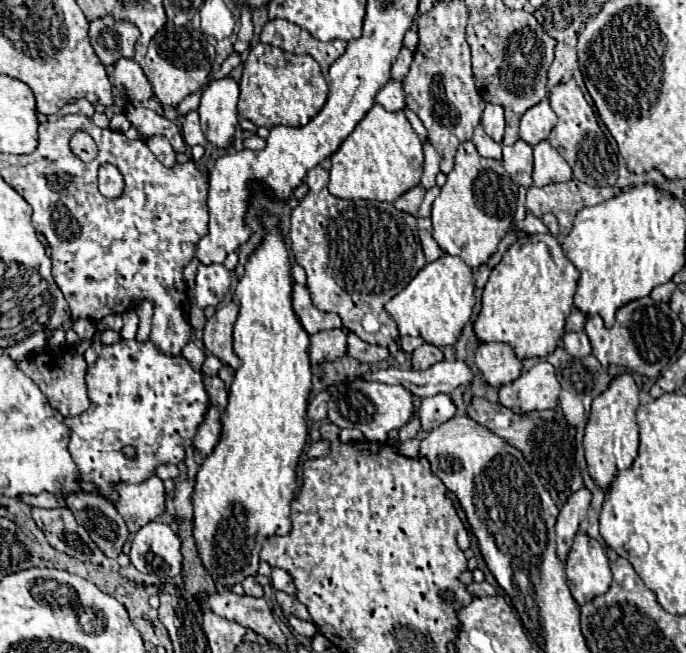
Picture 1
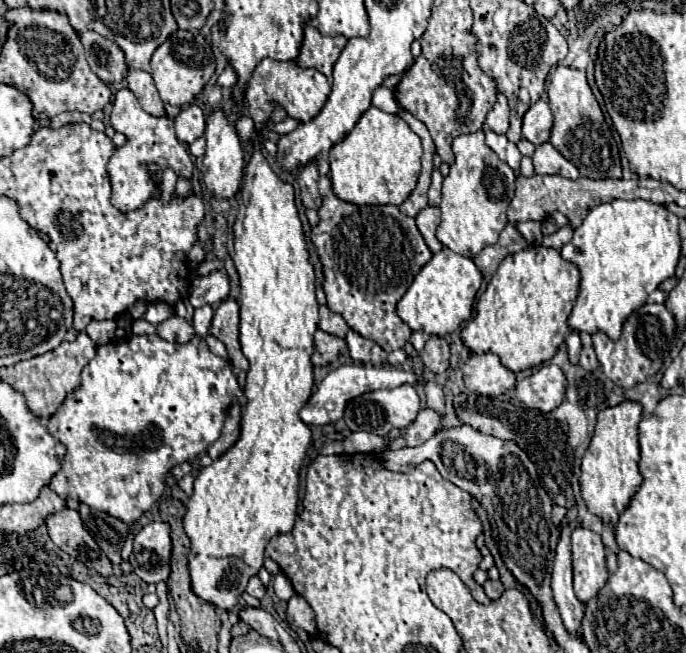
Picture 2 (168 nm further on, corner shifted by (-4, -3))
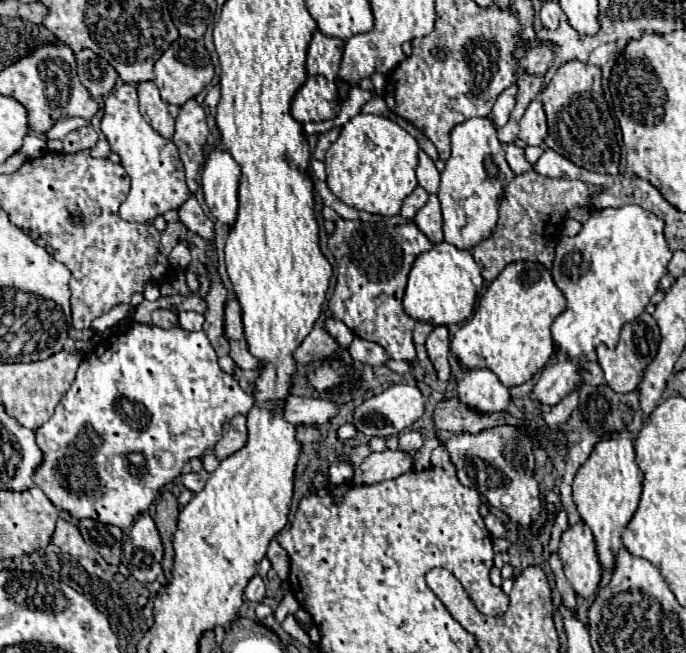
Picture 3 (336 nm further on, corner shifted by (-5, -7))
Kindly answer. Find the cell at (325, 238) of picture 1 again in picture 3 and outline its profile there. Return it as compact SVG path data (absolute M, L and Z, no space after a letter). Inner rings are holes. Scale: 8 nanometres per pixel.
M338 219L328 249L338 263L338 281L328 301L332 315L354 335L382 345L390 359L412 361L416 357L412 343L414 321L404 313L402 297L416 257L432 249L428 237L414 223L384 225L384 221Z

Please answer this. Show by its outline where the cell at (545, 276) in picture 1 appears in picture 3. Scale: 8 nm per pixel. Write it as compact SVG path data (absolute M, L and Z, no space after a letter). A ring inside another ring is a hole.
M510 263L506 269L490 283L486 293L478 299L478 307L470 321L466 321L452 339L452 353L470 369L486 367L498 375L498 379L506 387L522 385L524 381L532 379L534 373L538 373L554 355L554 339L550 333L550 327L554 319L564 313L566 309L566 297L560 293L556 283L552 281L550 269L546 269L542 263Z

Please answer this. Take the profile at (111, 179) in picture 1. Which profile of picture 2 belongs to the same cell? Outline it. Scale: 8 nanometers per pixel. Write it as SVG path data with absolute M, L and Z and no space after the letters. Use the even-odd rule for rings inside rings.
M125 87L115 93L113 109L111 109L111 127L127 137L127 143L113 153L109 159L109 177L113 187L113 205L119 211L135 211L141 209L149 199L157 195L157 183L153 181L147 165L159 165L161 169L173 169L179 177L191 179L193 161L185 143L179 143L175 137L173 121L169 117L153 117L145 113L137 101L137 97Z

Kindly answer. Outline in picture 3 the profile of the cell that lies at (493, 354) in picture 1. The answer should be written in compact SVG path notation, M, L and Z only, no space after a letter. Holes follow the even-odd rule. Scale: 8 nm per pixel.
M464 369L458 381L458 397L480 413L504 411L510 403L508 387L490 369Z

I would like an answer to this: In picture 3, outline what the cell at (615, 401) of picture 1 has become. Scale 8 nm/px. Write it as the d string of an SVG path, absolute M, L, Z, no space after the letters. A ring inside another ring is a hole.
M630 431L608 433L602 437L594 451L590 453L588 461L578 469L572 491L578 513L582 521L592 529L598 549L598 559L604 569L614 567L614 555L622 547L622 531L626 529L628 521L632 519L634 511L638 509L640 491L642 491L644 473L636 465L636 451L634 451L634 435Z

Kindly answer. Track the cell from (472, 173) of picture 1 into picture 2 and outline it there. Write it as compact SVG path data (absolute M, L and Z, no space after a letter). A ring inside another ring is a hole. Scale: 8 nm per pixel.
M483 129L467 135L459 135L451 143L455 161L449 175L443 179L441 189L441 223L437 227L437 239L451 251L475 257L479 249L493 245L499 239L507 223L507 205L515 193L515 173L503 163L493 149L485 143Z

